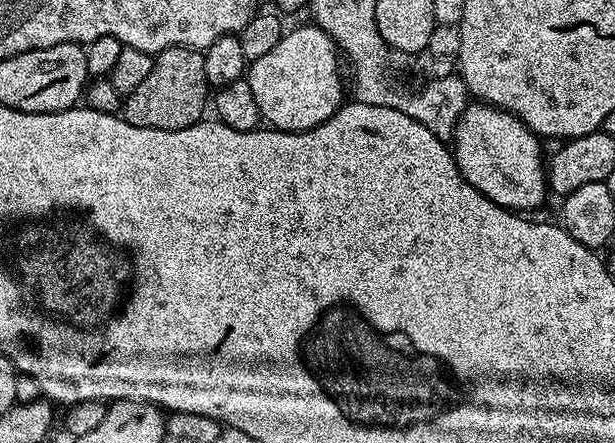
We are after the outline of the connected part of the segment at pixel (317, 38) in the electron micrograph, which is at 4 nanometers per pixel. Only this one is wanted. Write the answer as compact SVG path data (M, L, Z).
M314 23L288 28L273 51L250 62L245 80L253 91L260 118L270 128L303 133L325 123L344 104L343 77L339 74L337 42Z

